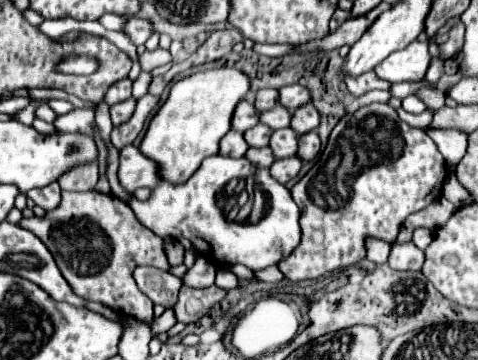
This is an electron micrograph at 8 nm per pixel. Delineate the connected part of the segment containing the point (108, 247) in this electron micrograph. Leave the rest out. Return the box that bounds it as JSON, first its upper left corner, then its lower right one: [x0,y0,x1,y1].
[20,191,170,323]

